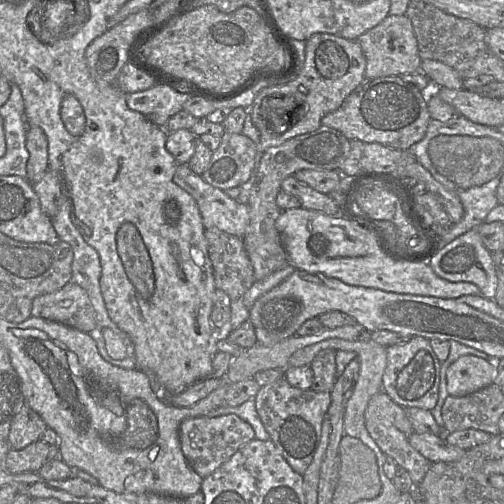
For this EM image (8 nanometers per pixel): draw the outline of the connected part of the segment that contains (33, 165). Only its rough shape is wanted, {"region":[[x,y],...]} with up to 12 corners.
{"region":[[28,125],[26,179],[34,183],[49,169],[48,140]]}

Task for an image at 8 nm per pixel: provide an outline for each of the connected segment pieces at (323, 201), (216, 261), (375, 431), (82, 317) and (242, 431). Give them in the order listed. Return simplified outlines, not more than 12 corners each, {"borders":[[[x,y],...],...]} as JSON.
{"borders":[[[294,176],[281,190],[297,197],[301,207],[326,215],[339,215],[329,195],[302,184]],[[204,230],[216,289],[231,300],[231,329],[249,318],[256,281],[241,237]],[[384,391],[368,402],[365,425],[387,457],[419,485],[432,463],[409,443],[405,408]],[[73,282],[35,298],[31,316],[85,333],[96,327],[87,292]],[[236,414],[188,418],[182,452],[202,478],[255,438]]]}

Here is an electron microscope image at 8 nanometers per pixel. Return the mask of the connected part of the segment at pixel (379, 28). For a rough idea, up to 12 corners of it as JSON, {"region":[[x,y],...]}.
{"region":[[405,14],[389,15],[356,41],[365,78],[421,70]]}

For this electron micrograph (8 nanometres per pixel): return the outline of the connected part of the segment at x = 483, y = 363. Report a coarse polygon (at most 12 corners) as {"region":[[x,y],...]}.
{"region":[[464,355],[447,370],[449,396],[493,384],[496,367]]}

